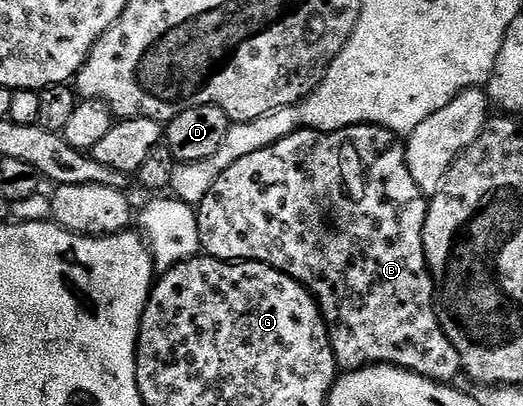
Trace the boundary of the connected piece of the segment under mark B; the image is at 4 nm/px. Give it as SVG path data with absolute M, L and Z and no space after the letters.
M355 124L353 128L343 128L337 132L317 132L304 128L282 138L282 142L274 142L274 146L266 146L266 150L258 150L246 158L238 158L238 162L234 162L234 166L230 166L230 170L226 170L226 174L222 174L218 182L214 182L214 186L210 186L206 198L202 198L196 208L200 247L203 255L219 260L257 260L260 264L268 264L307 288L324 315L334 358L344 372L357 372L370 364L393 364L395 368L405 368L407 372L417 372L419 376L431 380L452 382L461 375L460 359L458 350L454 350L450 338L446 338L440 325L440 317L436 311L436 285L432 282L432 271L428 268L428 259L424 253L424 223L429 197L422 190L418 190L418 182L414 182L414 177L410 174L404 145L405 141L389 128L379 128L376 124Z

